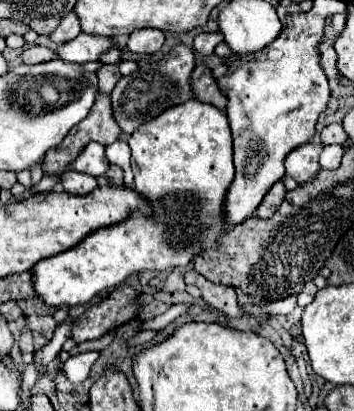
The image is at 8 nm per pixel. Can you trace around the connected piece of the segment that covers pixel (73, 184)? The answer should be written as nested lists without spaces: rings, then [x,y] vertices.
[[[68,171],[62,175],[60,185],[70,195],[88,195],[96,187],[96,179],[90,175],[84,175],[84,173]]]

